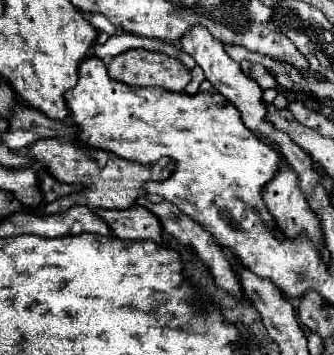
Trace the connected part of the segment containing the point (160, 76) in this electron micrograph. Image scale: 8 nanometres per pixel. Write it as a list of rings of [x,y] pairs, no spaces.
[[[129,49],[111,59],[109,77],[133,87],[161,87],[167,91],[183,91],[191,81],[189,69],[165,53],[147,49]]]

